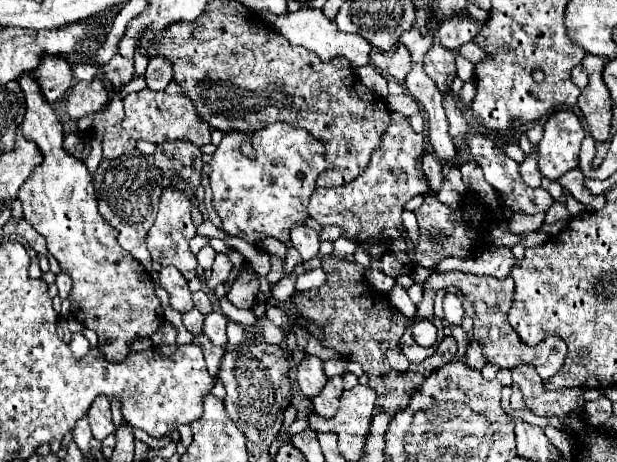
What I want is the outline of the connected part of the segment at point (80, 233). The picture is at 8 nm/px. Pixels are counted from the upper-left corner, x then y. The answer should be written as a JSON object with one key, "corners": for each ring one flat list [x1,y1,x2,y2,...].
{"corners":[[26,72,20,74,16,82,26,98,26,116,20,126,22,134,26,140,36,142,44,156,44,162,34,170,18,194,24,218,46,238,48,252,60,262,62,272,72,278,72,316,98,334,98,350,104,352,106,360,122,362,126,360,134,340,152,336,164,322,160,300,154,294,154,282,146,268,122,250,116,240,118,232,100,216,92,176,82,160,64,150,62,120,46,102,38,80,32,72]]}

